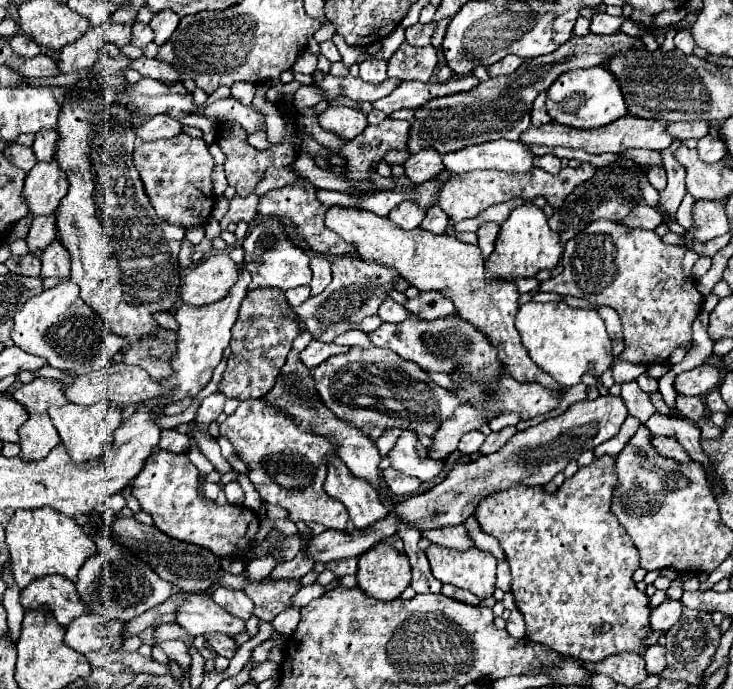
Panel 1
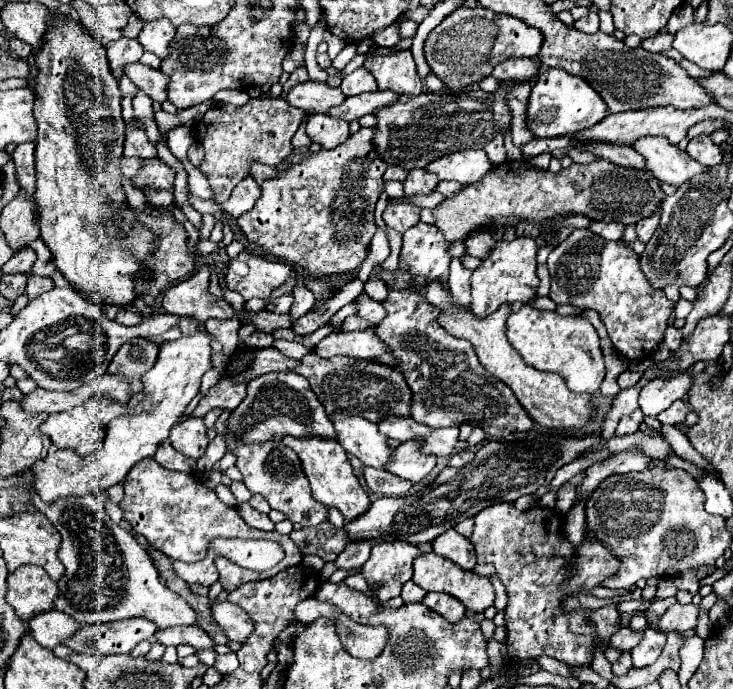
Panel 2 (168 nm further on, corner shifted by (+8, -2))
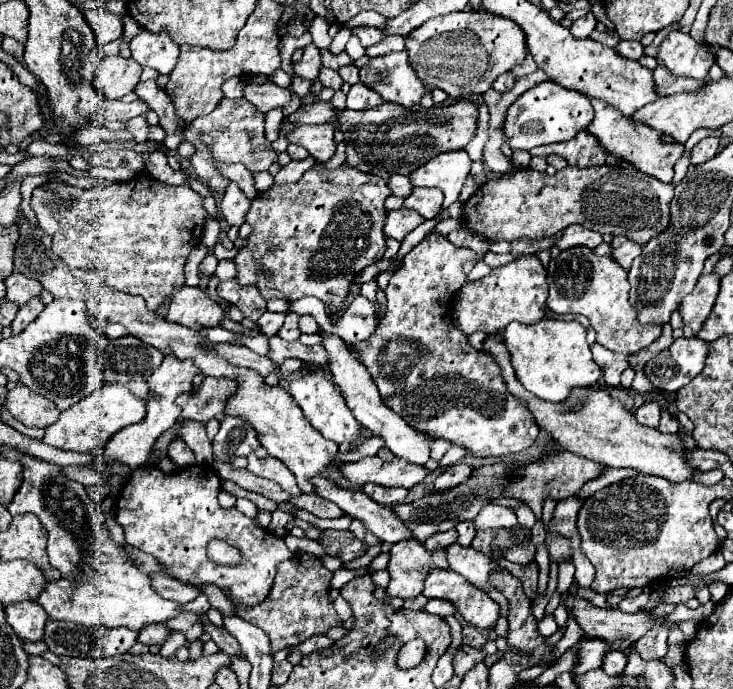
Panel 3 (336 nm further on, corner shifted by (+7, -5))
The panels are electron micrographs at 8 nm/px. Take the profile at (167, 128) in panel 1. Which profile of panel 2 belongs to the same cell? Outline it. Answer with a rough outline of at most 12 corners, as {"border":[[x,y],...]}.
{"border":[[126,128],[124,156],[156,156],[144,128]]}

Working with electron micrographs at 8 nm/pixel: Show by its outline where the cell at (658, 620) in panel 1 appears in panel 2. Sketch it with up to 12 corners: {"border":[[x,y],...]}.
{"border":[[626,626],[610,638],[610,646],[632,650],[644,632]]}

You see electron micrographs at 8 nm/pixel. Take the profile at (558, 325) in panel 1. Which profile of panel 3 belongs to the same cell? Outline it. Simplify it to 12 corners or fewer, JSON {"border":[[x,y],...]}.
{"border":[[577,321],[509,323],[521,385],[543,401],[593,387],[601,369]]}

